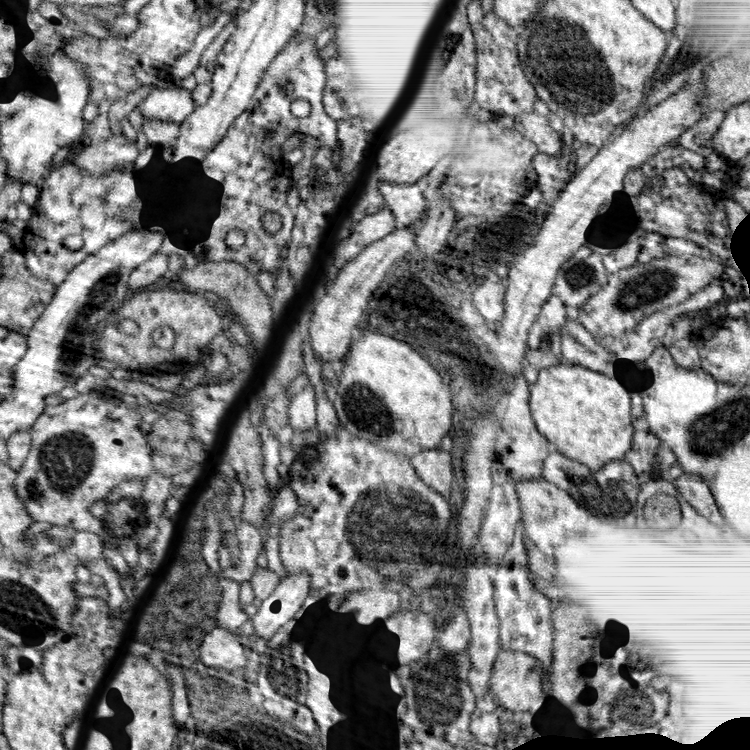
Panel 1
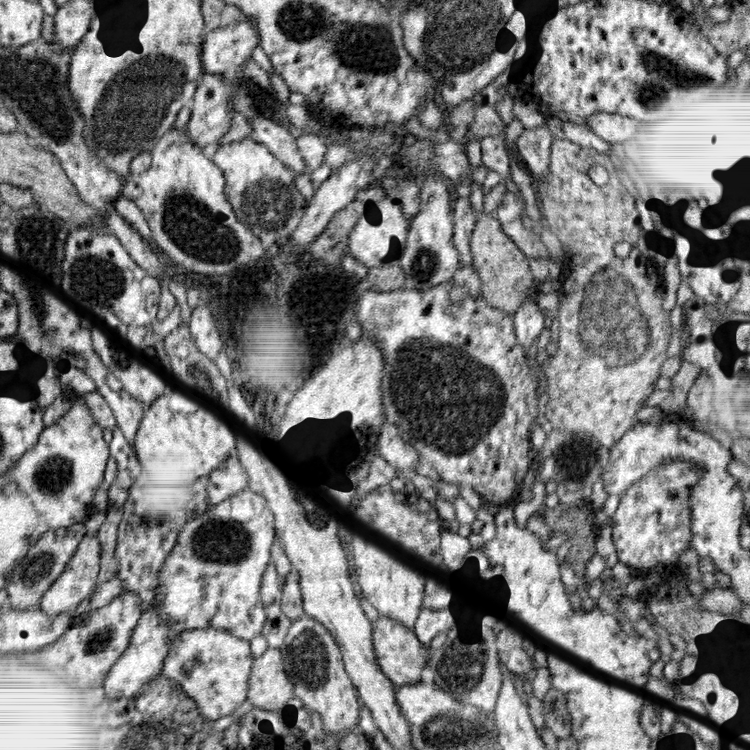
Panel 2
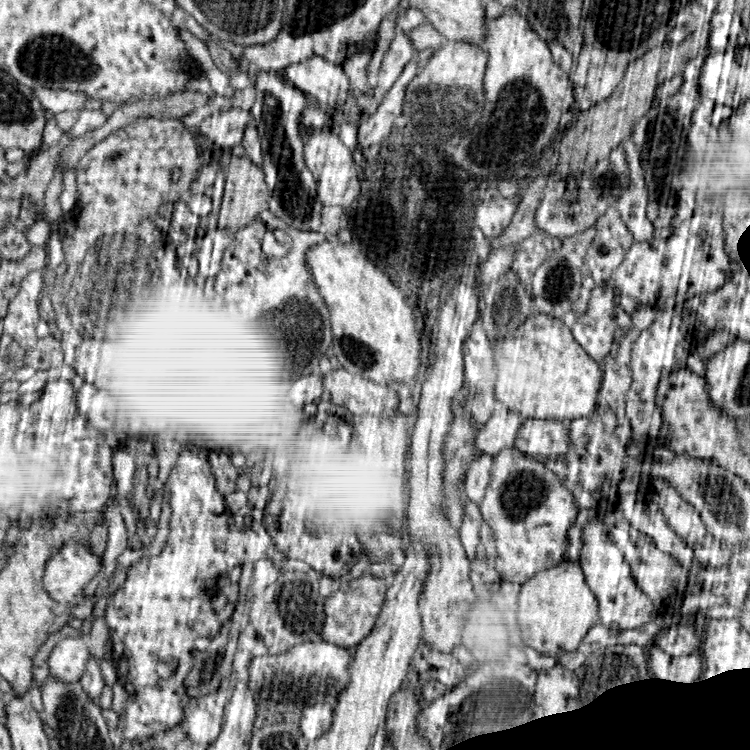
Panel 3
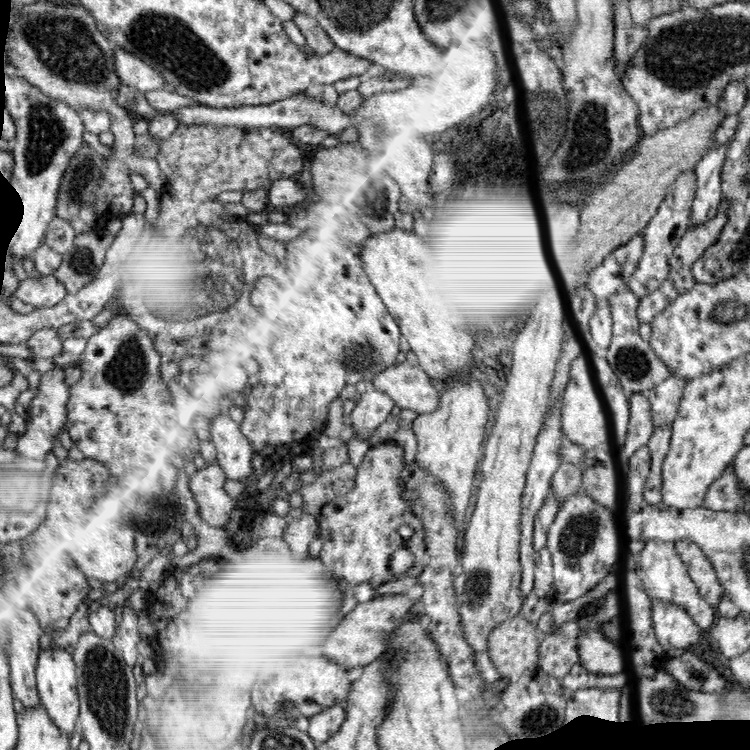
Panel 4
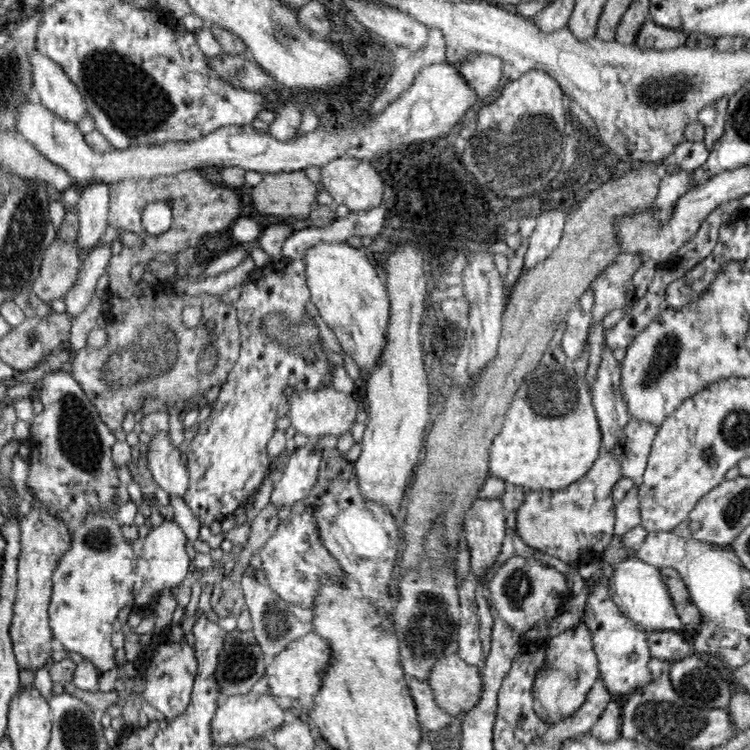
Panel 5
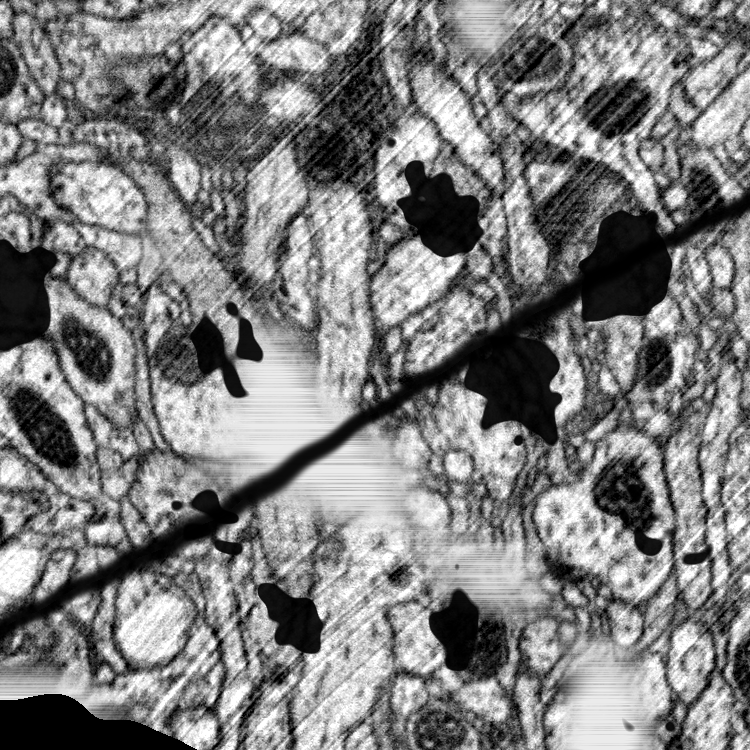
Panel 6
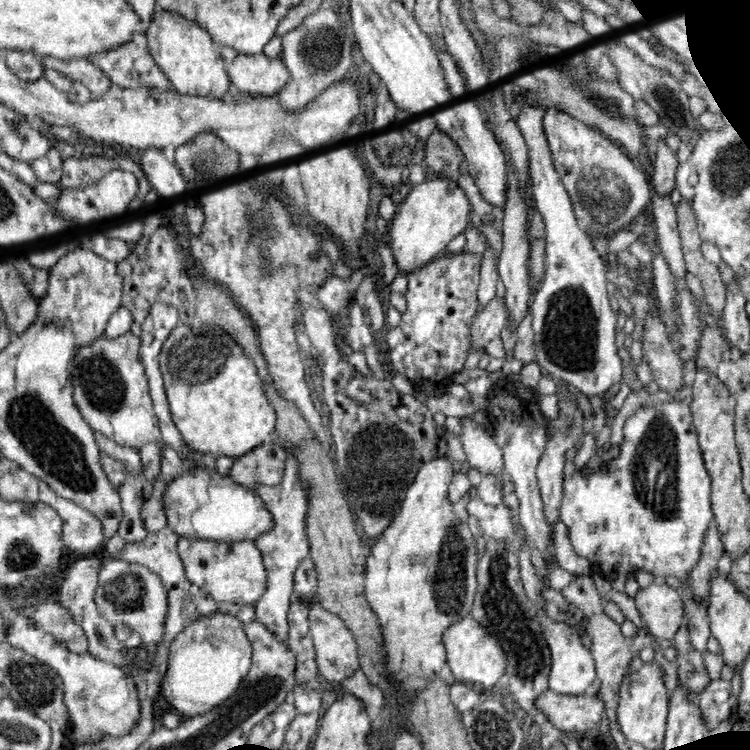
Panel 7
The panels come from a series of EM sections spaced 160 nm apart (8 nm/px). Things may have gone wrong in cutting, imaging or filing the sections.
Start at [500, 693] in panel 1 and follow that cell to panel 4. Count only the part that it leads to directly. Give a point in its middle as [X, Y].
[513, 644]

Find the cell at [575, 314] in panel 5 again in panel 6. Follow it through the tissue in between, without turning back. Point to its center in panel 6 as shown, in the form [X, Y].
[160, 313]

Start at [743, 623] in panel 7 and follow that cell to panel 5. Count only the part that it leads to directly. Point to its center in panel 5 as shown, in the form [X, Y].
[29, 720]

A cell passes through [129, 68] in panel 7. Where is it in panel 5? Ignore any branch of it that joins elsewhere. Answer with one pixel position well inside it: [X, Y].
[649, 36]

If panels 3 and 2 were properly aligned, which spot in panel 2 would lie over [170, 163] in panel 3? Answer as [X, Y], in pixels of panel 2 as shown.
[548, 199]

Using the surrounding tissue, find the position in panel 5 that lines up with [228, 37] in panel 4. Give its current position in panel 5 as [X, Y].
[161, 66]

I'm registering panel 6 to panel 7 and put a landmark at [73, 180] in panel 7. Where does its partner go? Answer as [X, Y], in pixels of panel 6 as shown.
[73, 127]

